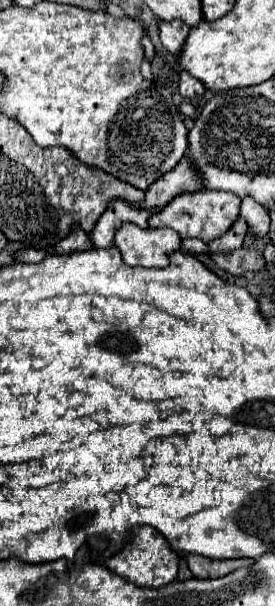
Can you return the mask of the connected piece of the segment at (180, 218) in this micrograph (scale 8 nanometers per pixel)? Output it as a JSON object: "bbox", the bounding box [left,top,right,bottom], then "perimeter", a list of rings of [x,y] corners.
{"bbox":[148,190,240,242],"perimeter":[[[198,190],[190,194],[180,194],[178,198],[170,200],[160,212],[148,218],[148,226],[172,228],[178,232],[180,238],[200,238],[202,242],[210,242],[230,230],[230,226],[238,218],[238,212],[240,212],[240,198],[236,198],[234,194],[222,190]]]}

